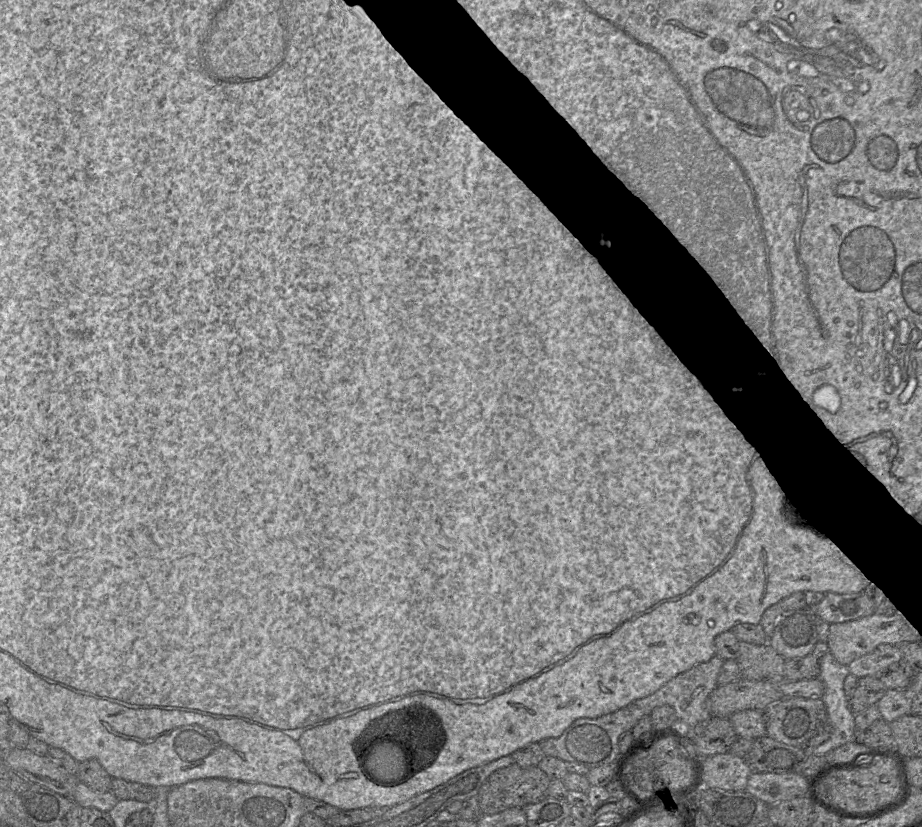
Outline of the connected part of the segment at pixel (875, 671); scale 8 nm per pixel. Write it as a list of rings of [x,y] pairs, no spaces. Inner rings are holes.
[[[880,645],[874,651],[859,657],[849,665],[849,671],[857,678],[878,676],[892,664],[901,663],[901,652],[898,646]]]

